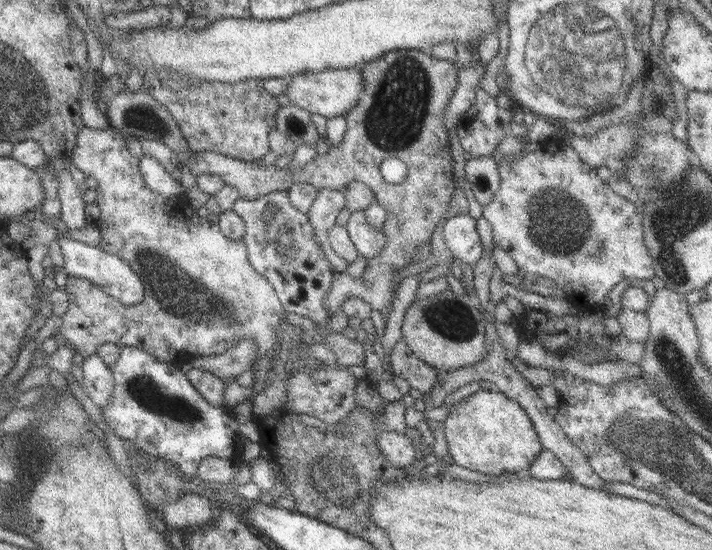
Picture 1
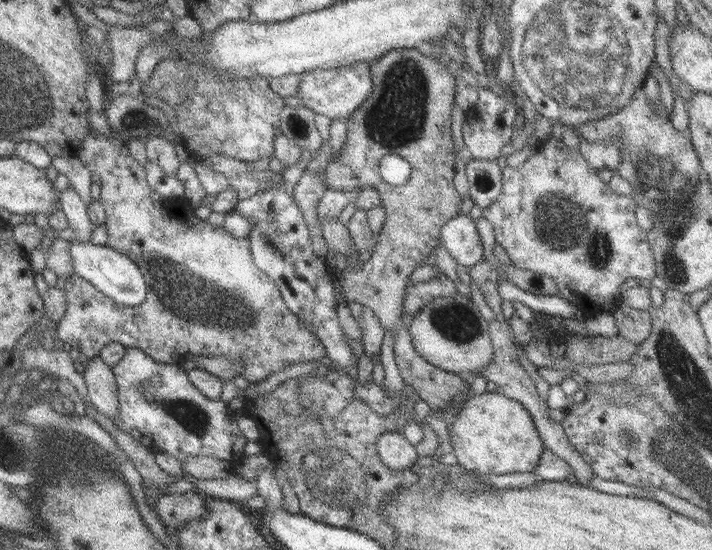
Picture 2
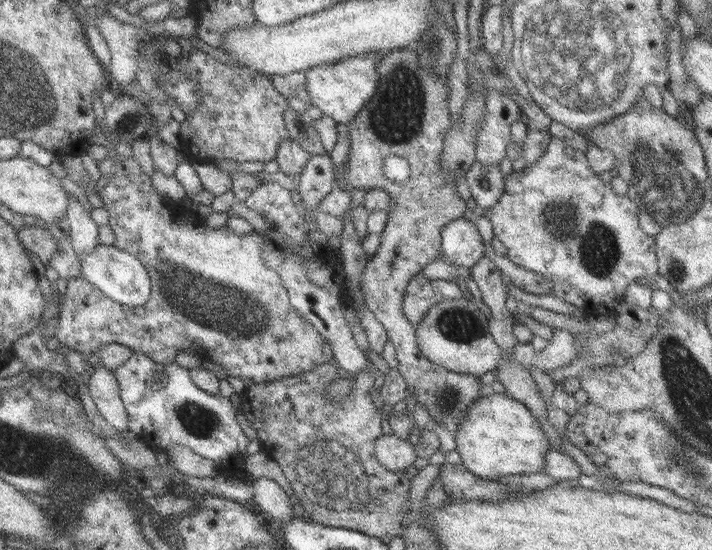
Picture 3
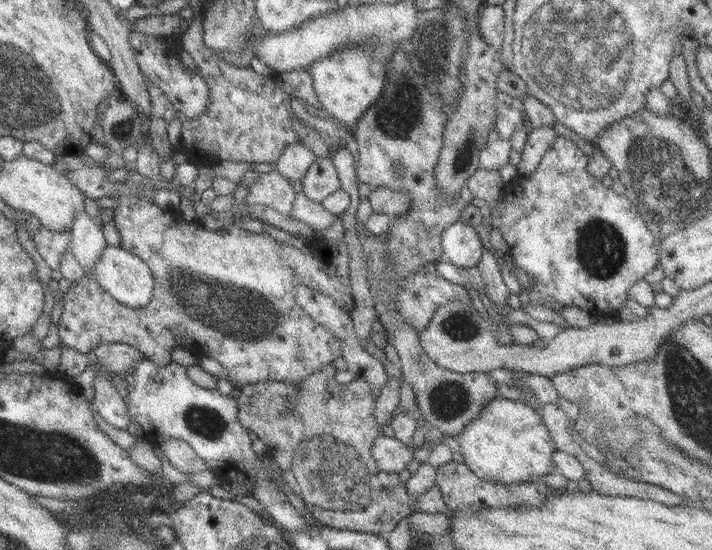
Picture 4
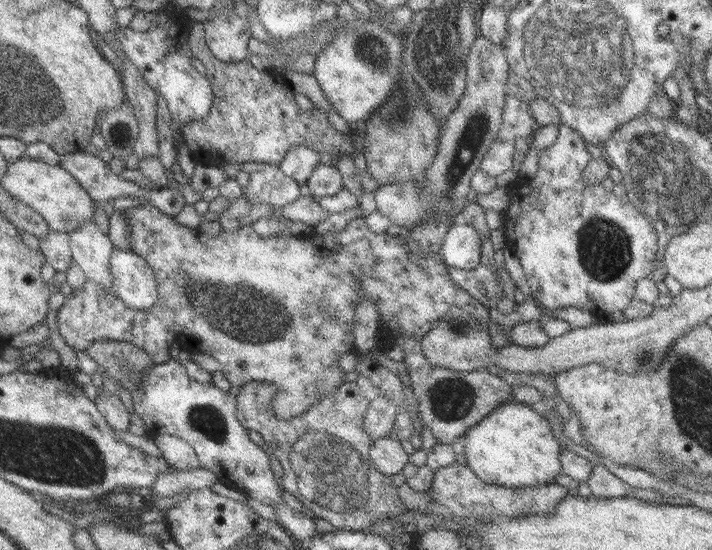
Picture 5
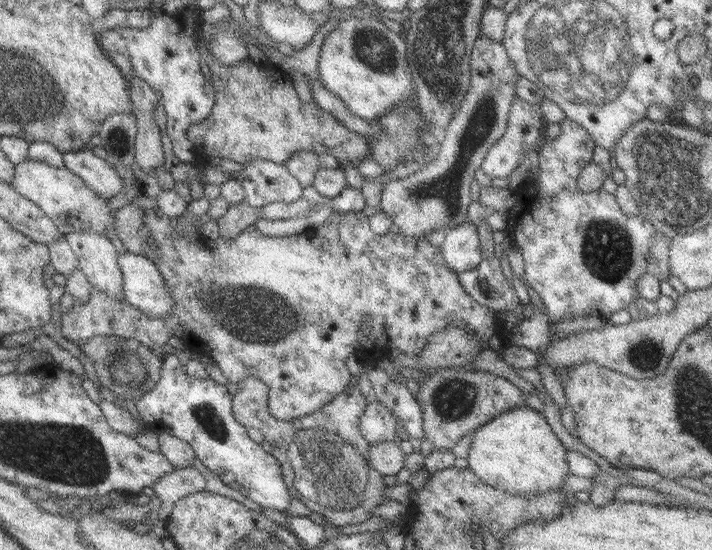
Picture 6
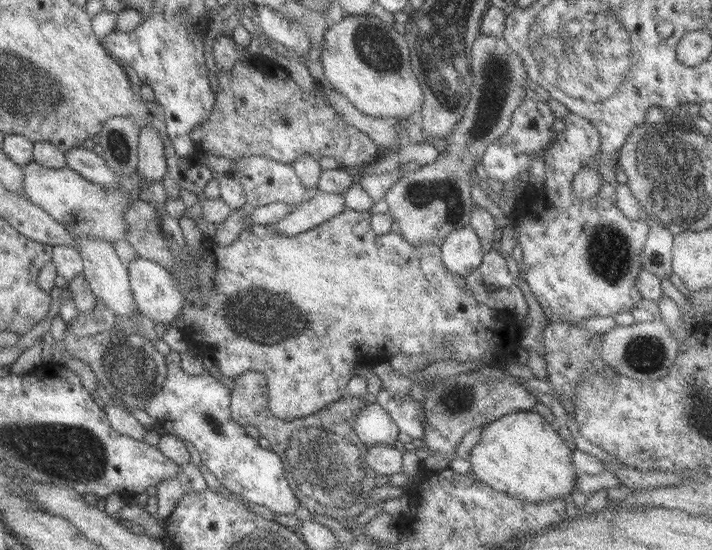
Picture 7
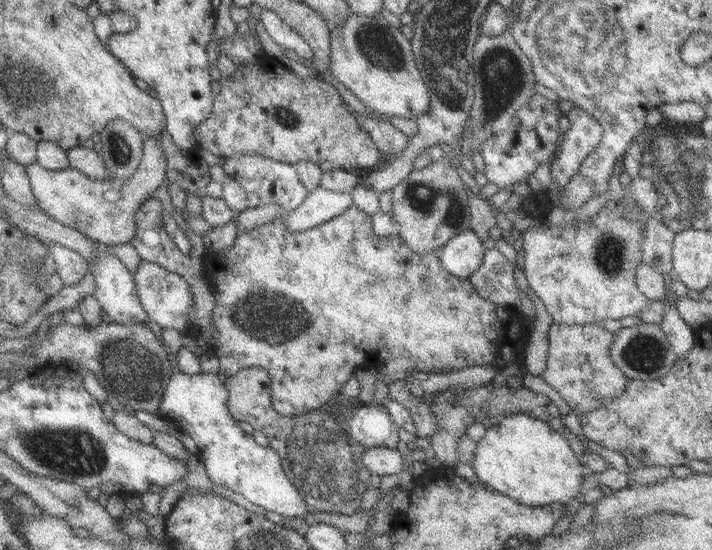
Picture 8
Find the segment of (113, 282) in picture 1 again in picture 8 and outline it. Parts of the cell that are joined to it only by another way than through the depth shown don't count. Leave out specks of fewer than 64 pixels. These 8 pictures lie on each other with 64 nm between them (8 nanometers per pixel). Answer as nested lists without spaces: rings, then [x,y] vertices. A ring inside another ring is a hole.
[[[142,260],[133,274],[133,279],[140,304],[144,312],[147,312],[151,324],[158,329],[176,328],[178,332],[186,335],[187,326],[191,323],[188,313],[192,310],[189,308],[194,304],[189,284],[179,274],[162,268],[159,264]]]

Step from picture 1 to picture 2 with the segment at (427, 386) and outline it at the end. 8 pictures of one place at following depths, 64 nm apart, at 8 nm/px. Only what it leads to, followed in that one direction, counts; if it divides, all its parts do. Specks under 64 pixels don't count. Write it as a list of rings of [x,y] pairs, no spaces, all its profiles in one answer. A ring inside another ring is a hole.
[[[417,48],[391,50],[369,66],[372,77],[372,92],[364,102],[347,118],[348,140],[344,148],[339,150],[336,157],[327,162],[321,181],[328,189],[344,192],[355,191],[366,185],[380,193],[381,204],[386,210],[386,220],[381,231],[377,233],[377,243],[371,258],[361,269],[349,271],[335,271],[332,278],[335,302],[358,301],[369,306],[378,318],[381,326],[390,329],[394,334],[394,353],[398,371],[406,384],[414,387],[420,394],[420,400],[428,404],[433,412],[445,410],[453,398],[463,390],[469,389],[468,383],[462,375],[445,372],[426,362],[412,345],[412,337],[408,331],[408,322],[403,321],[403,301],[408,296],[405,290],[411,272],[428,260],[441,238],[441,228],[458,213],[461,203],[460,194],[454,188],[455,156],[453,155],[453,138],[450,129],[450,112],[455,100],[457,79],[450,72],[451,63],[432,56],[425,56]],[[387,154],[397,154],[407,160],[412,167],[408,182],[400,186],[388,184],[381,175],[379,166],[382,158]]]

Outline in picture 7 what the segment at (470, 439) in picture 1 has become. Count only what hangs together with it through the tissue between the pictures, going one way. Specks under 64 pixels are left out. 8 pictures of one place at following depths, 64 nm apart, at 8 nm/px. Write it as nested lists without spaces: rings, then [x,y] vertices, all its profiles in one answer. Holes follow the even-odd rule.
[[[532,411],[512,412],[483,427],[480,439],[470,450],[467,460],[473,474],[488,487],[528,502],[562,498],[574,492],[575,480],[579,473],[572,464],[572,450],[564,443],[557,428],[548,423],[540,414]]]

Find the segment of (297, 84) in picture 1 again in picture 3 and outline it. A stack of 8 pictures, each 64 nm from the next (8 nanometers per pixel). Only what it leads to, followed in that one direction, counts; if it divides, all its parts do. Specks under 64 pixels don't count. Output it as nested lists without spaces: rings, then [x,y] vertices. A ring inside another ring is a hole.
[[[371,52],[358,58],[347,58],[330,66],[313,66],[305,71],[307,76],[305,87],[311,104],[319,108],[324,115],[333,118],[338,123],[349,123],[370,97],[375,94],[379,74],[376,63],[384,58],[385,53]]]

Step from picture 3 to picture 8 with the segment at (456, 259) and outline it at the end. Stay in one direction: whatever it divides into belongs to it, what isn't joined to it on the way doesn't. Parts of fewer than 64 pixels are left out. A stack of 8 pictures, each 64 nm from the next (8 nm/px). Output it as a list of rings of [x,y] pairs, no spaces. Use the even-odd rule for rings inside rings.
[[[468,229],[459,232],[440,248],[442,266],[454,276],[468,279],[485,259],[485,246],[478,235]]]

